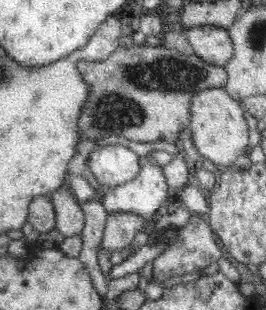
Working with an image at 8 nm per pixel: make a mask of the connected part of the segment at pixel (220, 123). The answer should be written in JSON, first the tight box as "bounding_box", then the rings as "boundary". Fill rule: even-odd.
{"bounding_box":[189,88,249,166],"boundary":[[[224,88],[205,89],[195,93],[190,100],[189,133],[198,154],[216,166],[232,166],[246,152],[249,144],[249,130],[244,112],[241,100],[234,99]]]}

